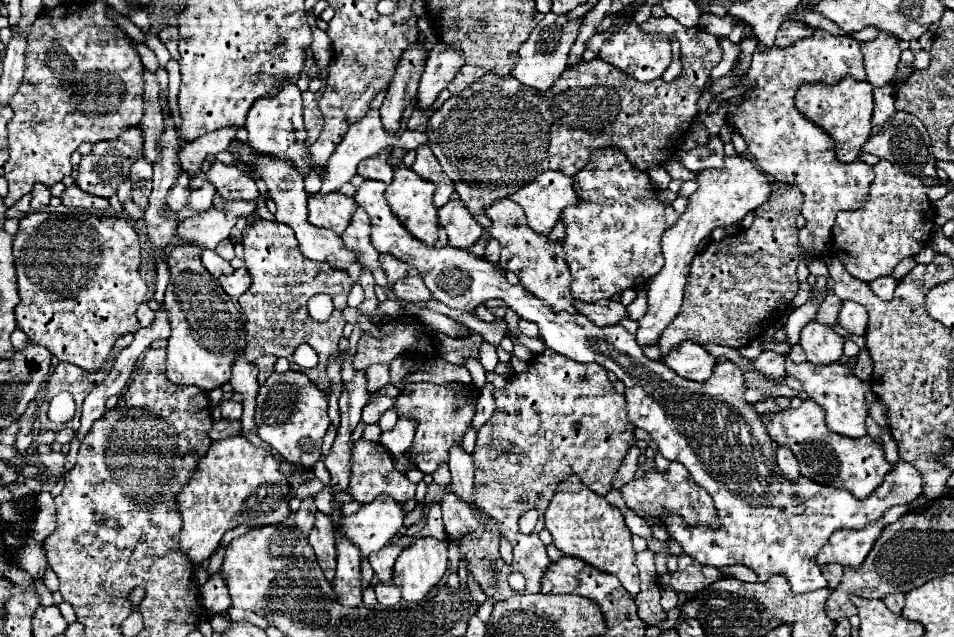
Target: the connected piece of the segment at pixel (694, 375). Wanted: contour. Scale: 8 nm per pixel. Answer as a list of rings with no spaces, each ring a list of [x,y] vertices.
[[[684,342],[684,344],[678,344],[676,348],[672,348],[672,352],[668,352],[668,356],[664,356],[664,364],[682,378],[704,382],[710,378],[716,358],[712,354],[708,354],[700,344]]]

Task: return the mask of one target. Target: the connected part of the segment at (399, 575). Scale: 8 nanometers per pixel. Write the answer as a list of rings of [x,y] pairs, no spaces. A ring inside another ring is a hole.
[[[420,538],[412,546],[408,546],[394,564],[394,582],[402,590],[404,600],[422,600],[444,576],[448,568],[448,556],[446,556],[446,542],[440,542],[436,538]]]

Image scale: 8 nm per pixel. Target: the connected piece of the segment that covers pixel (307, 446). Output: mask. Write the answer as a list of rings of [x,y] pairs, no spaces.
[[[272,372],[256,396],[256,434],[286,462],[312,470],[322,460],[322,438],[330,426],[328,398],[302,372]]]

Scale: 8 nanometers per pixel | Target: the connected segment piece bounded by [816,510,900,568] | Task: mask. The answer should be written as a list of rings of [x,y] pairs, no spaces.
[[[886,512],[876,524],[870,524],[864,530],[836,530],[828,542],[824,544],[824,548],[820,548],[816,562],[820,566],[836,562],[842,566],[850,566],[850,568],[858,568],[864,558],[868,556],[868,552],[872,550],[872,544],[878,540],[880,532],[890,524],[896,522],[900,518],[898,512]]]

